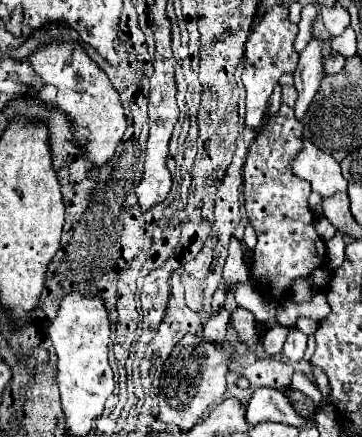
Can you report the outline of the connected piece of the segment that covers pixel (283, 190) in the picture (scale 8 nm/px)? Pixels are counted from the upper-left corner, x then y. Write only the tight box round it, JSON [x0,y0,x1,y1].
[244,103,326,299]

